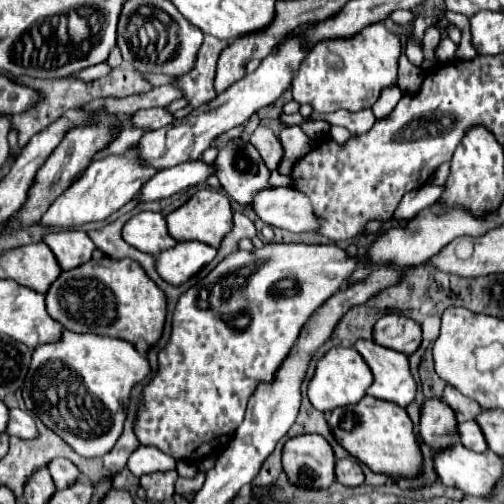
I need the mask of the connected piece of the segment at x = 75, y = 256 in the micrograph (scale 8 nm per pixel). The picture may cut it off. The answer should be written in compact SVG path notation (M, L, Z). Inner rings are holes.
M65 229L57 233L47 233L43 237L43 243L49 245L49 249L53 251L63 271L69 271L71 267L79 267L87 263L95 251L93 241L81 229Z

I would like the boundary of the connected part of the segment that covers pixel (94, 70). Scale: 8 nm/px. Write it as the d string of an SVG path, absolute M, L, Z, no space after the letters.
M101 63L101 65L89 67L89 69L81 71L81 73L77 73L77 77L79 77L79 79L83 79L83 81L93 81L93 79L97 79L97 77L103 77L103 75L107 75L109 71L111 71L109 63Z

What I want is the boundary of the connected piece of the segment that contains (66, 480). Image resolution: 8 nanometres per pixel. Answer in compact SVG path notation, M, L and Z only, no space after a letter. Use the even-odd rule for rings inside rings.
M53 459L49 463L49 471L57 489L71 487L73 483L79 481L79 469L69 459Z

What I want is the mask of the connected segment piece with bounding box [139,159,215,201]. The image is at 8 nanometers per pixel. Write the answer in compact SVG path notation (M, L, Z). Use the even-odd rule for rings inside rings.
M203 159L181 163L177 167L159 171L149 183L141 187L139 197L141 201L159 201L187 187L205 183L211 175L215 175L215 165L207 165Z

